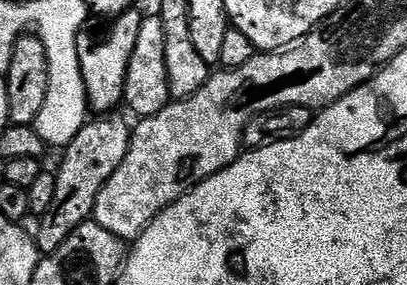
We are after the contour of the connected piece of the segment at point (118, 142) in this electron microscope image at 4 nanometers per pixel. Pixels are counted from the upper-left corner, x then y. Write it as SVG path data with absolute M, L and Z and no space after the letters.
M96 115L85 121L82 131L78 131L78 135L74 135L74 139L63 150L64 158L60 161L60 169L55 170L54 203L50 203L50 211L46 211L44 216L39 218L37 225L40 226L34 229L36 245L41 254L47 255L58 251L58 247L62 247L62 243L66 243L66 239L70 239L72 232L92 217L102 187L106 187L110 175L114 175L114 171L118 171L118 167L122 167L122 159L126 159L126 151L130 151L133 126L127 125L122 118L116 116Z

